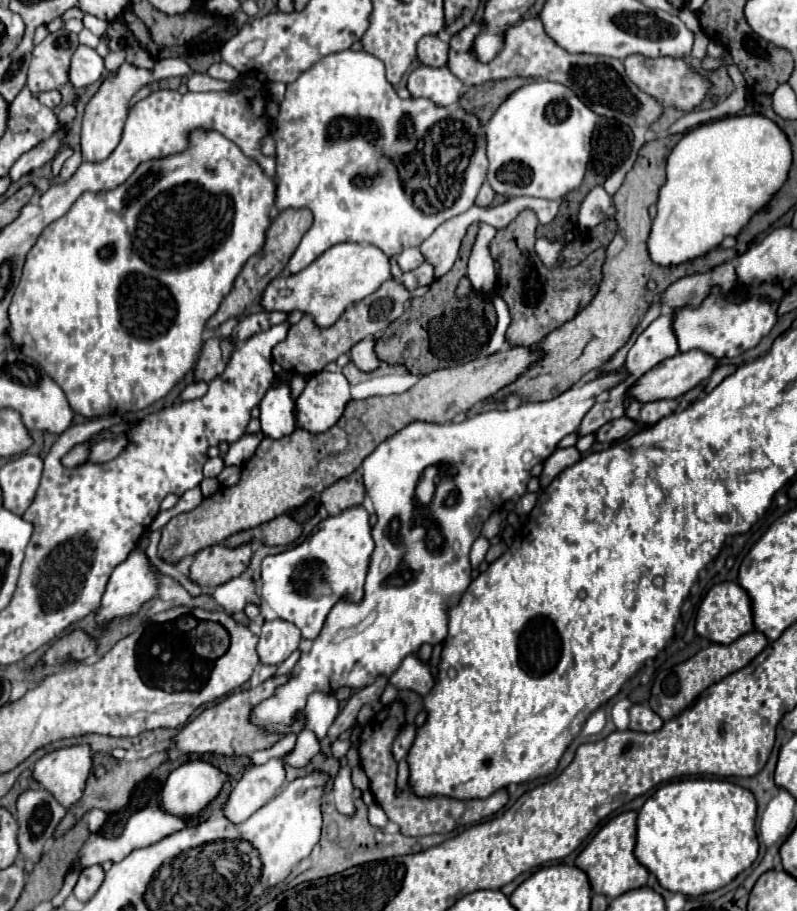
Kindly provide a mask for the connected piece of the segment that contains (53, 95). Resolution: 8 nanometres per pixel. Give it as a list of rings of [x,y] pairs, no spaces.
[[[45,91],[45,93],[39,93],[39,97],[37,97],[43,105],[47,105],[47,107],[57,107],[59,103],[61,103],[61,93],[59,91]]]

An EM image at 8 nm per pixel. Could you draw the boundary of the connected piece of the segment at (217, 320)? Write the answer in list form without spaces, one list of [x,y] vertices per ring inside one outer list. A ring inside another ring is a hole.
[[[285,209],[285,211],[281,211],[281,213],[273,219],[273,223],[271,223],[271,227],[269,227],[265,247],[261,249],[261,253],[249,257],[249,261],[243,265],[241,273],[237,275],[231,293],[223,299],[223,303],[221,303],[221,307],[219,307],[219,311],[217,311],[217,317],[213,315],[213,317],[207,321],[205,327],[207,327],[207,329],[217,329],[221,323],[225,323],[225,321],[229,321],[229,319],[233,319],[233,317],[239,317],[239,315],[245,311],[245,307],[251,305],[251,303],[265,291],[265,287],[267,287],[275,277],[279,277],[279,275],[283,273],[283,269],[285,269],[291,253],[295,251],[295,247],[299,245],[301,237],[309,231],[311,225],[313,225],[313,213],[311,213],[309,209]]]

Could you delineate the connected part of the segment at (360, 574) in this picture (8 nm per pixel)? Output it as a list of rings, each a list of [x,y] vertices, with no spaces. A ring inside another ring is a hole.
[[[361,505],[335,517],[327,517],[301,545],[265,557],[261,563],[261,599],[265,620],[279,618],[295,623],[305,639],[317,639],[329,611],[339,599],[347,599],[349,603],[363,601],[363,585],[373,549],[375,541],[371,537],[369,513]]]

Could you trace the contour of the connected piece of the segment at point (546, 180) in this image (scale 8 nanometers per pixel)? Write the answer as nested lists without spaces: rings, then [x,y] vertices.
[[[537,81],[523,85],[501,103],[487,123],[489,185],[497,195],[565,197],[585,177],[597,121],[597,113],[561,83]]]

